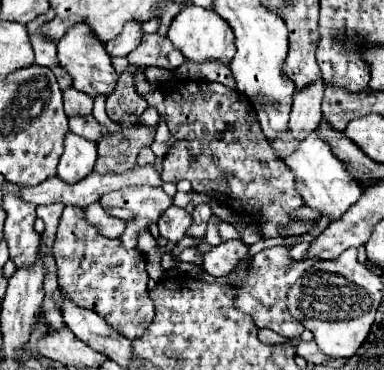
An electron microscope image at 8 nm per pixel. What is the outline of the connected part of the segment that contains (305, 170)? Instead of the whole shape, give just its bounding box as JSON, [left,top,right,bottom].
[282,131,362,221]

